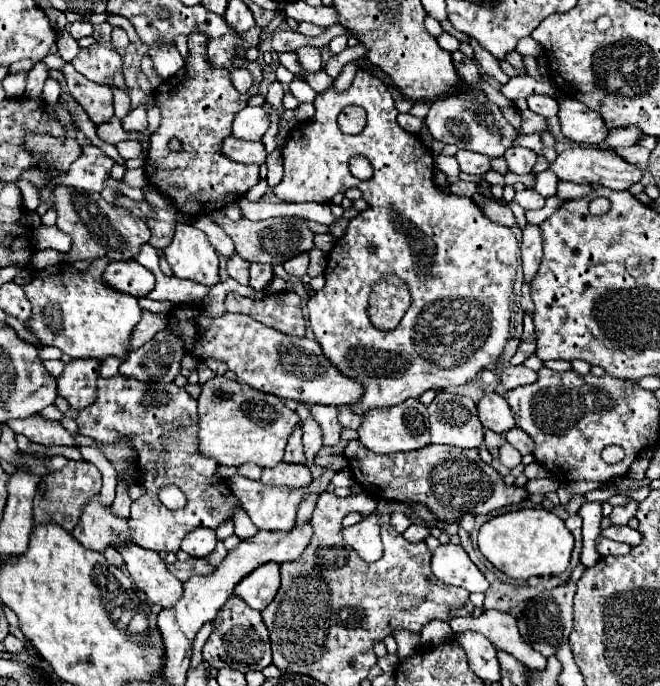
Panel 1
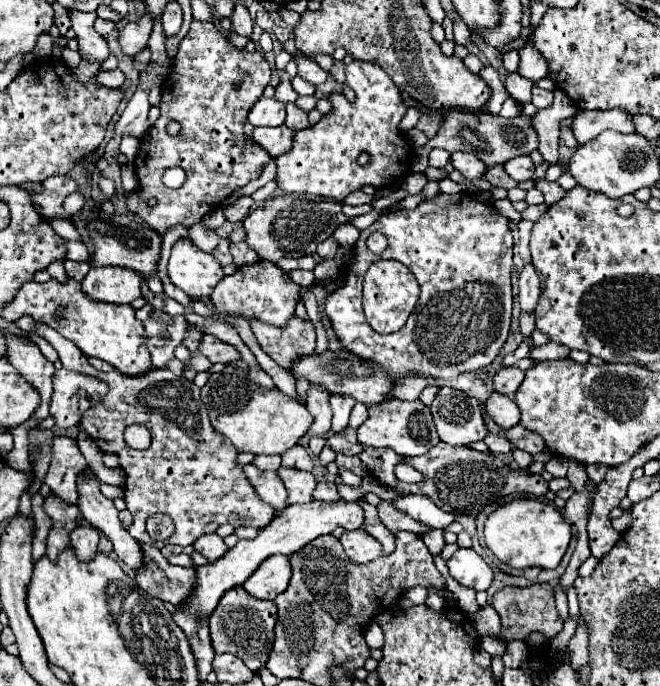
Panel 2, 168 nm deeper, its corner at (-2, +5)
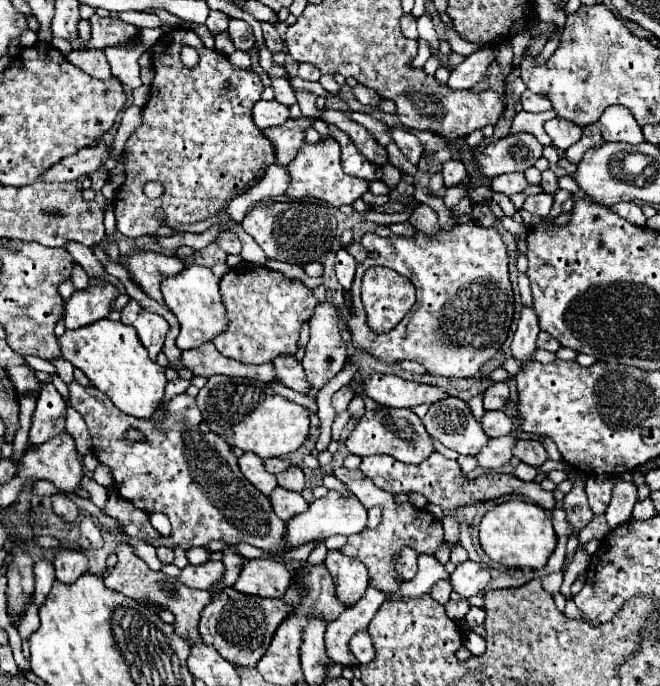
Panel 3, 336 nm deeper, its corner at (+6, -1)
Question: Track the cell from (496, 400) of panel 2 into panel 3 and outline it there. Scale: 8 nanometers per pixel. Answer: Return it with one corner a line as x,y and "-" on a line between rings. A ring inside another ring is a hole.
486,410
482,416
482,428
490,438
498,438
512,432
512,422
502,410

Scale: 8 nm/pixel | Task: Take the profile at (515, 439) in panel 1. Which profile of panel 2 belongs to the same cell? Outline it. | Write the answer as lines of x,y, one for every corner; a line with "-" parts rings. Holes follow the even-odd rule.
516,424
514,428
508,430
508,440
512,442
514,448
520,448
520,450
524,450
528,454
538,454
538,452
542,452
546,448
542,436
522,428
520,424

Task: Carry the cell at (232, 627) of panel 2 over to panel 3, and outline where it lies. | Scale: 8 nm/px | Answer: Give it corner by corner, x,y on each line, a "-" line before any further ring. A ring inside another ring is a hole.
224,588
202,610
200,634
206,646
214,646
222,658
236,666
256,666
256,662
268,650
278,624
290,614
290,606
284,600
266,600
258,596
244,596
234,588

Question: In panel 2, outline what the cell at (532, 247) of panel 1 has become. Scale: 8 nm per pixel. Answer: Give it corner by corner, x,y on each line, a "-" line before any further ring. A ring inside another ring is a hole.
526,264
522,274
520,274
520,284
518,284
518,298
520,298
520,308
522,312
534,314
536,304
540,296
540,280
532,264

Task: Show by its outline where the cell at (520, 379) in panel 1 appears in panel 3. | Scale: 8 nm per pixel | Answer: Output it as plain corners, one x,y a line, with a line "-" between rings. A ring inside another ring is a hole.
494,382
486,392
484,392
484,408
486,410
502,410
508,400
508,384
506,382

